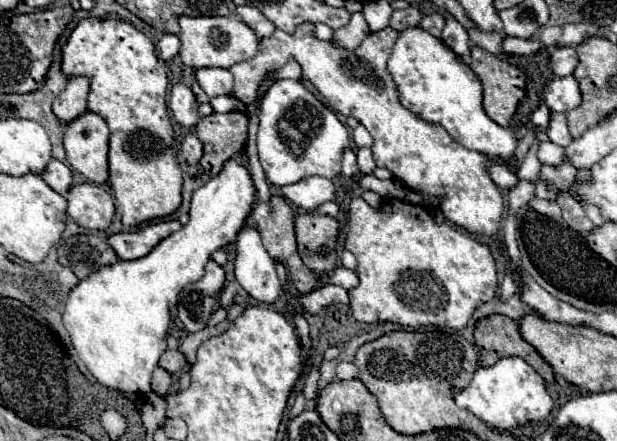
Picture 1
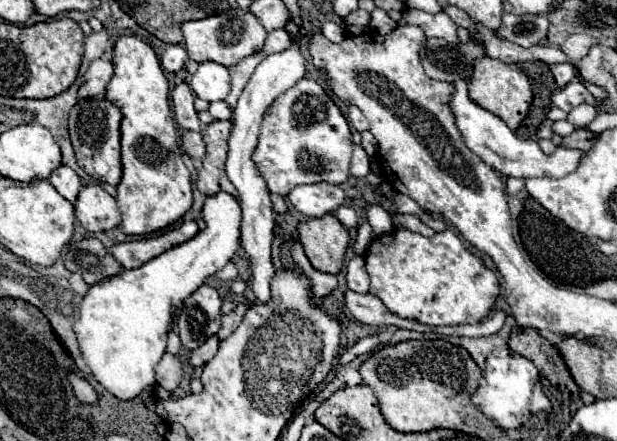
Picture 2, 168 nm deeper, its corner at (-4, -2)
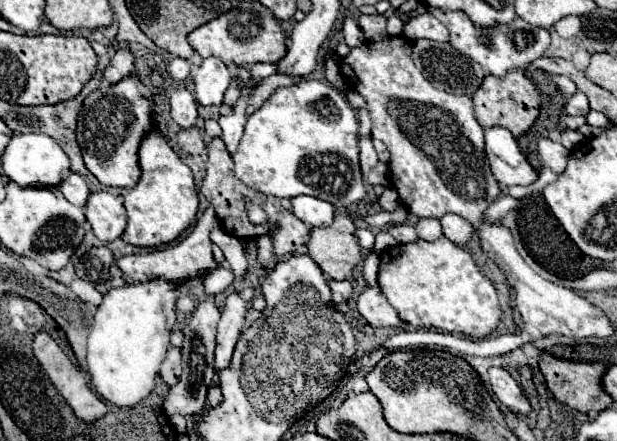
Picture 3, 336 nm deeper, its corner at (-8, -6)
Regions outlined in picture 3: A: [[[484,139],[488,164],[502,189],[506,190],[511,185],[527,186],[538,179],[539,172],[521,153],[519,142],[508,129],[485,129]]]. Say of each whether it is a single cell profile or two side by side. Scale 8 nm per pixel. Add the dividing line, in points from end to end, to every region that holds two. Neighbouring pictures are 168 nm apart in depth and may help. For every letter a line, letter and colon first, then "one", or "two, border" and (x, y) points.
A: one

